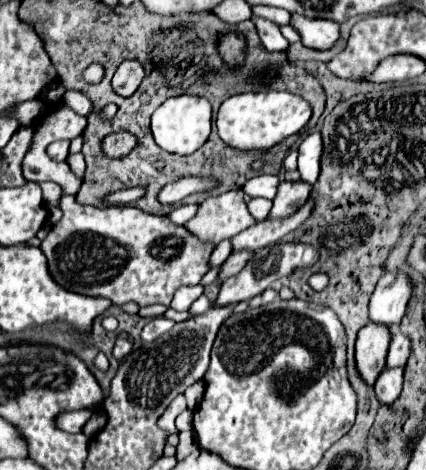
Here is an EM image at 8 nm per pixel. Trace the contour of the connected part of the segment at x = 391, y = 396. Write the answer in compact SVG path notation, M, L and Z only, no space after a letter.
M402 368L382 370L382 374L378 376L378 380L374 384L374 392L376 392L376 398L380 400L380 404L388 406L388 404L392 404L392 400L396 400L400 396L402 374L404 374Z

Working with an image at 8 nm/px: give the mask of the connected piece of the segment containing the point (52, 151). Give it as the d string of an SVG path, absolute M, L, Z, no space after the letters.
M52 142L52 144L46 148L46 152L48 152L48 156L50 156L52 160L64 162L66 156L68 156L68 146L70 146L70 142Z

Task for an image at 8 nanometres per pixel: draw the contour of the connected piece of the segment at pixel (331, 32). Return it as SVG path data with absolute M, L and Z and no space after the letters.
M296 12L290 14L290 26L302 36L302 44L316 50L332 48L338 38L338 24L326 18L308 18Z

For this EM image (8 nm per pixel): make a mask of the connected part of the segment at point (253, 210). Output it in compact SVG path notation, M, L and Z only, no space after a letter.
M252 198L248 202L248 210L256 220L264 220L268 216L270 208L272 208L272 200L268 200L268 198Z

